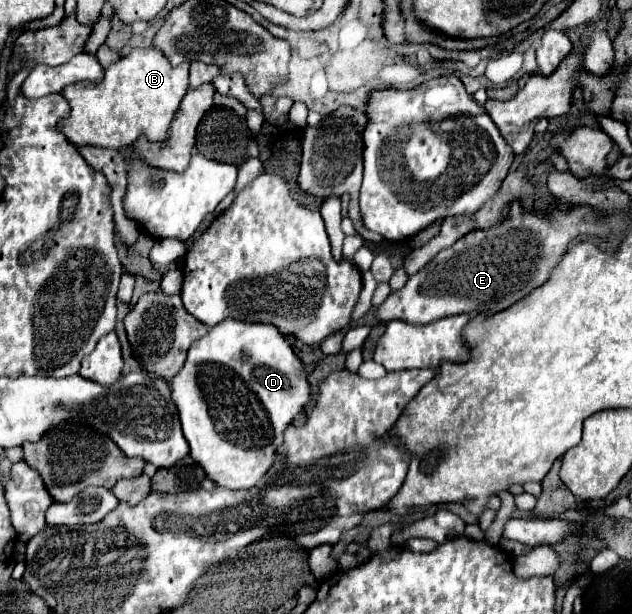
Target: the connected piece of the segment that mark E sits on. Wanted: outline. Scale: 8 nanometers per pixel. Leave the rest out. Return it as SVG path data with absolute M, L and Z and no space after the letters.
M513 205L505 223L487 231L473 231L461 237L455 245L437 253L421 271L411 275L401 291L395 291L377 307L375 317L381 321L401 319L415 325L425 325L435 319L459 313L495 313L505 307L481 307L495 299L507 305L529 295L531 289L547 281L549 271L561 259L561 253L569 247L571 239L579 235L607 235L607 227L597 225L597 217L589 207L573 207L569 211L557 211L549 217L525 213L519 205Z

